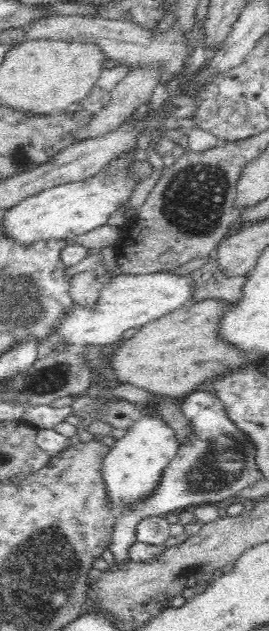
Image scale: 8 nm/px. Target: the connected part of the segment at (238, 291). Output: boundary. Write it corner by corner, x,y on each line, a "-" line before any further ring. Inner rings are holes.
212,260
201,268
191,270
189,276
194,282
190,302
216,299
228,301
230,304
237,302
242,295
242,288
246,283
246,275
226,277
221,273
217,261

